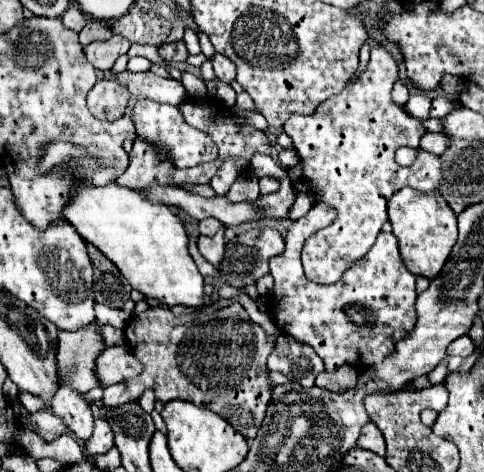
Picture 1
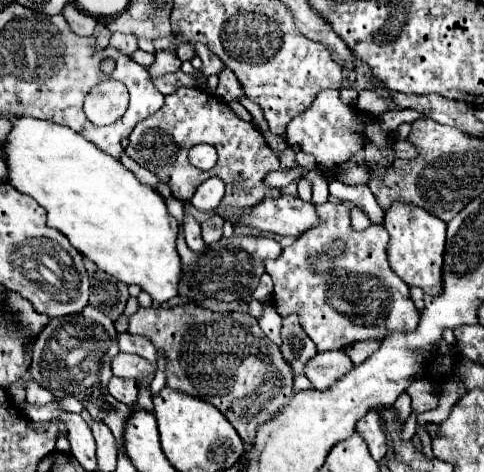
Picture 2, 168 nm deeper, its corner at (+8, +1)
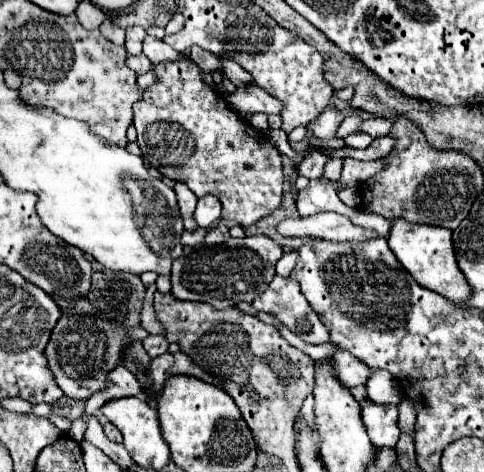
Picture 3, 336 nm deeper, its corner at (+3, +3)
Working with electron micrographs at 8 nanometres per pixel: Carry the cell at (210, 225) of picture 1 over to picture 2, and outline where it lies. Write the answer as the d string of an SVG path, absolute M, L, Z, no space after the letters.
M212 215L202 223L202 239L206 245L222 239L222 225L224 225L224 219L220 215Z

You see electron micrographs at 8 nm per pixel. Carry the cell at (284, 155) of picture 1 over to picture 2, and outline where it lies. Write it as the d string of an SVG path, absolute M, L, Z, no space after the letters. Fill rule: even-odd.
M180 87L166 95L162 109L132 129L126 153L140 167L152 171L162 183L170 185L172 195L180 201L190 201L208 177L220 177L226 185L222 207L254 207L264 197L280 195L280 189L264 183L268 173L280 169L280 161L262 133L252 123L238 119L226 103L198 87ZM198 143L208 143L218 149L218 163L210 171L202 171L188 161L190 147Z

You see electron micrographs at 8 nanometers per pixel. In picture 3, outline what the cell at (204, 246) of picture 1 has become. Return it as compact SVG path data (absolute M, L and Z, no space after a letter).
M175 183L175 193L177 193L177 201L179 201L179 211L181 211L181 219L183 219L183 225L185 225L185 231L195 231L199 229L197 223L195 223L195 217L193 217L193 211L195 211L195 203L197 203L197 197L193 191L189 191L185 185L181 183Z

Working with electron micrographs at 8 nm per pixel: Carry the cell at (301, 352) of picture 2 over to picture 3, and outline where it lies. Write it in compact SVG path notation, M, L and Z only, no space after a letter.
M275 275L269 287L257 297L257 309L275 315L305 343L319 345L329 341L325 325L319 321L317 313L313 313L311 305L299 293L297 281L291 277L283 279Z

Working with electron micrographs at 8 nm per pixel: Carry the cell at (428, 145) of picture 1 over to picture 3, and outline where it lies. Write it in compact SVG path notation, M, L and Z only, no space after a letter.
M343 157L343 173L341 173L341 181L345 187L353 187L363 181L367 181L369 177L373 177L375 173L379 173L383 167L387 167L385 159L377 159L377 161L357 161L351 157Z

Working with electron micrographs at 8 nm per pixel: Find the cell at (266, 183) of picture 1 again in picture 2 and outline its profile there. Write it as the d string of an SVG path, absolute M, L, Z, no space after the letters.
M294 167L290 171L274 171L274 173L268 173L264 181L270 187L286 187L288 183L296 181L298 177L304 177L308 171L310 171L308 167Z

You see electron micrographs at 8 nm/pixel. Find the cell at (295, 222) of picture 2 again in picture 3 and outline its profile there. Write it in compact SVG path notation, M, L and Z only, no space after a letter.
M327 211L309 217L285 217L277 229L287 237L317 237L327 241L365 241L369 237L377 237L373 229L357 227L347 217Z

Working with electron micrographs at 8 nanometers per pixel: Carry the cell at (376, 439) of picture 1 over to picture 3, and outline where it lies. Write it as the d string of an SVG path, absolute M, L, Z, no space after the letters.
M365 405L361 409L361 417L367 427L369 439L377 449L397 445L401 435L401 429L397 425L397 405Z

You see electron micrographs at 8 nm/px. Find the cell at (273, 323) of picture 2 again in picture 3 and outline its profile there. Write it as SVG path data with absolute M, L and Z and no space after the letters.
M337 351L331 357L331 367L333 367L337 379L341 381L341 385L345 385L345 387L365 385L367 377L369 377L369 367L363 361L359 361L357 357L353 357L349 351Z

